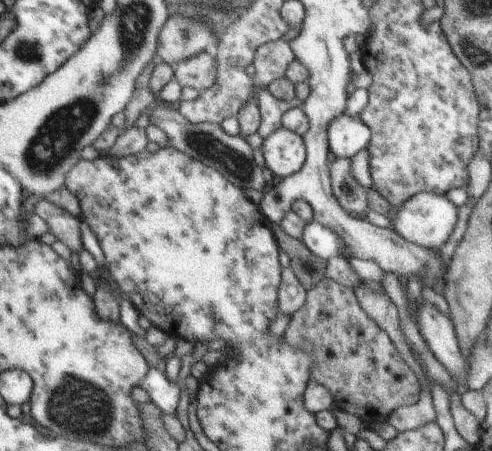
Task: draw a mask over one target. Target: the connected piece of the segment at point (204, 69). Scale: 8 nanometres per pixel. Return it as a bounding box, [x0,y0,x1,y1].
[174,51,217,92]

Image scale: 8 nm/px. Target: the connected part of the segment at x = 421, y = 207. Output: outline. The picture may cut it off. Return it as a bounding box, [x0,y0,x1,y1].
[392,192,457,249]

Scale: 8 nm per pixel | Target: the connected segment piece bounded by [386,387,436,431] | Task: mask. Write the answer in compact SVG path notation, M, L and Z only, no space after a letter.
M422 387L418 402L413 405L401 405L389 413L386 421L397 431L411 431L430 421L436 420L436 411L432 403L430 389Z

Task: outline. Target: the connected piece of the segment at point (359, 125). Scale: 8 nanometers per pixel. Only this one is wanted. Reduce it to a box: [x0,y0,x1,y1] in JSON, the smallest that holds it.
[327,113,371,158]

